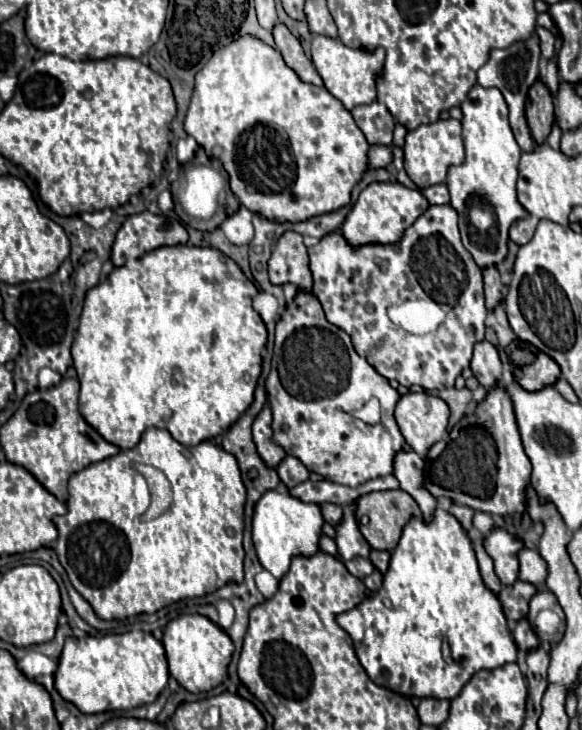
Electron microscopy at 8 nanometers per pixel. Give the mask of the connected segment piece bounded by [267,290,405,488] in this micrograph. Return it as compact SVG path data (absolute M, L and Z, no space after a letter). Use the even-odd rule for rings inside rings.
M299 290L277 322L267 396L273 408L273 440L283 446L287 454L299 458L311 472L351 488L393 472L393 456L405 444L393 418L399 392L391 388L365 358L357 356L349 334L327 322L313 292ZM347 378L369 378L373 396L379 398L383 408L379 424L369 426L333 406L331 400L337 392L345 390Z

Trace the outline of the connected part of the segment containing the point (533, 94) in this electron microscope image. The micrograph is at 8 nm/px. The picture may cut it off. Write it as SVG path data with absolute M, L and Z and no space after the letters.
M537 80L527 96L527 124L531 130L531 138L535 144L543 144L551 132L551 126L555 122L555 106L553 96L547 90L547 86Z

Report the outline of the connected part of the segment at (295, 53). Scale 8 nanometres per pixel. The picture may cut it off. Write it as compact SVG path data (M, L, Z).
M277 22L277 26L273 26L273 36L275 36L275 44L277 44L279 52L283 54L287 66L293 68L301 80L315 84L315 86L323 86L321 78L317 78L317 70L313 70L313 64L307 60L299 40L289 32L289 28L285 24Z

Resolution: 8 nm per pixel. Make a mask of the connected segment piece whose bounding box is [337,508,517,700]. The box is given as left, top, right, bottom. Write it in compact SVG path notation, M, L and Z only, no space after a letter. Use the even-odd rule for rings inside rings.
M437 508L431 520L409 520L397 548L391 552L389 570L383 576L381 588L353 610L339 614L337 624L351 636L355 654L367 676L377 686L407 698L453 700L475 672L517 660L517 644L507 628L503 606L479 574L471 538L465 534L465 528L457 522L457 518L443 508ZM443 646L449 646L449 658L443 656Z

